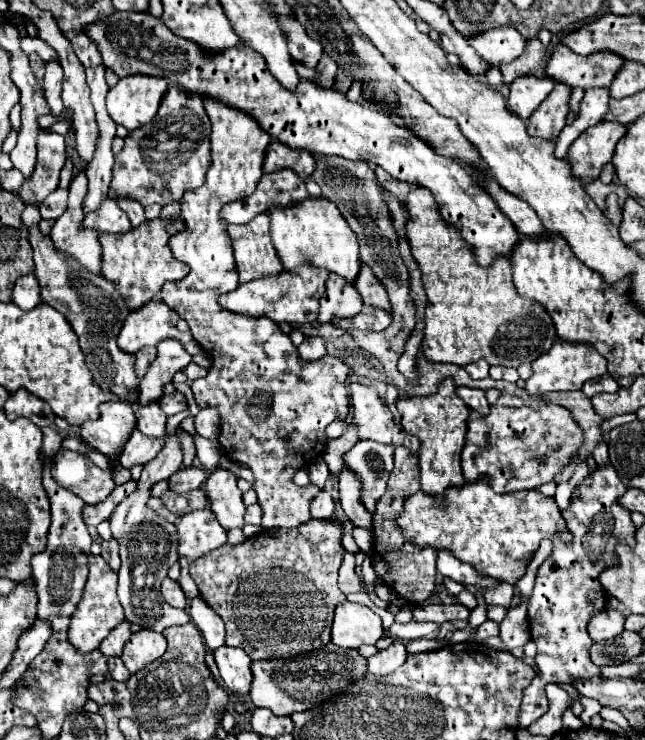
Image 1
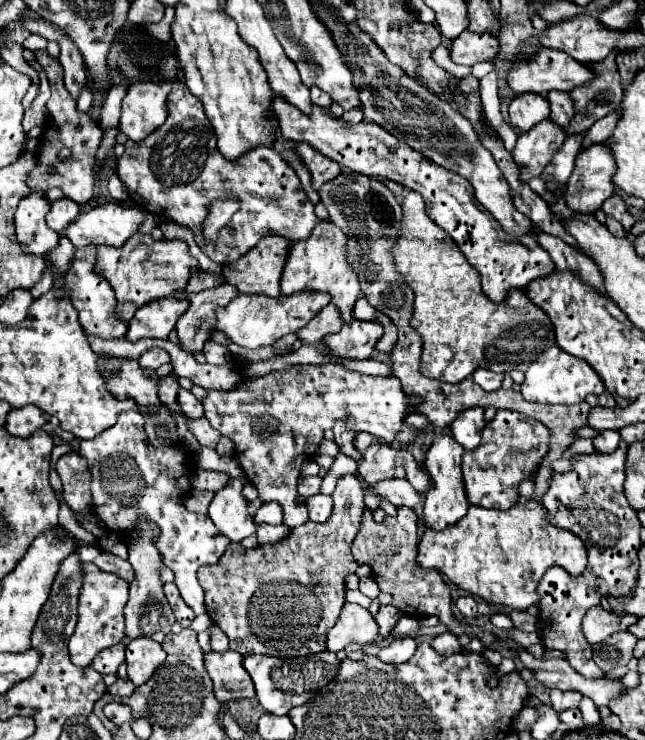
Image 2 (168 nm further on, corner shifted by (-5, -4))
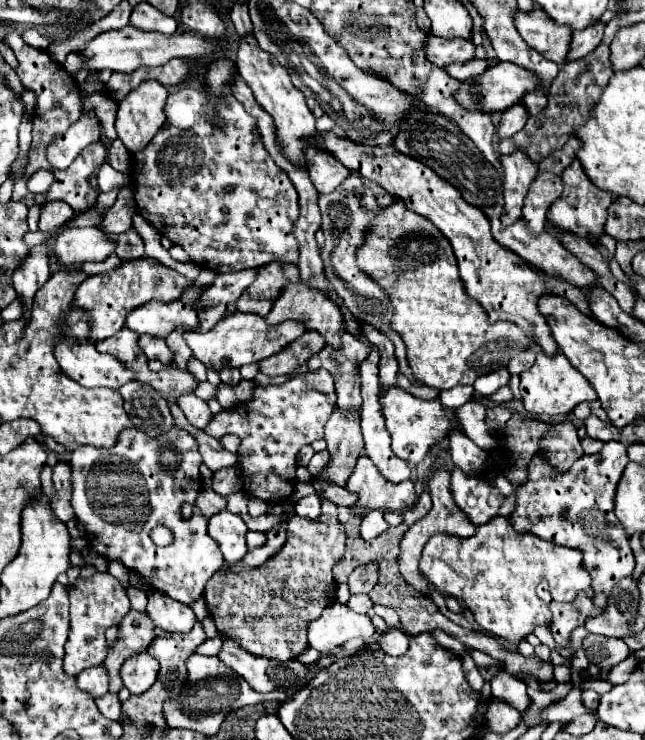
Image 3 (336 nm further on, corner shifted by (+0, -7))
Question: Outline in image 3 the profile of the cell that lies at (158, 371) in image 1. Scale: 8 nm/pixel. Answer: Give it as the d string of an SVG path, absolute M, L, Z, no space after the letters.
M258 268L218 274L214 284L198 298L198 304L234 304L240 294L256 280Z

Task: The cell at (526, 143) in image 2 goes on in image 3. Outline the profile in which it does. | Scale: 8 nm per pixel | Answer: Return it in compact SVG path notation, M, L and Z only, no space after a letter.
M516 150L510 156L500 156L504 174L502 174L502 194L504 194L504 212L502 212L502 226L510 226L520 218L524 198L528 194L528 186L532 178L538 174L538 164L534 164L522 150Z

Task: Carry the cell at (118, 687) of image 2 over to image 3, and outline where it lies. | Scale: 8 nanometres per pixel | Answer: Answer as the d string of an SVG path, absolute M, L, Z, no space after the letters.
M104 694L102 698L96 700L96 706L98 710L110 718L110 720L118 720L120 718L120 700L118 700L118 694Z

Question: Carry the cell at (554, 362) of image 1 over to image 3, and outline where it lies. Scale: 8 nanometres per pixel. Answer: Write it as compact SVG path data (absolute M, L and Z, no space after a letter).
M540 352L534 366L520 374L520 394L526 412L548 414L548 416L570 414L576 404L598 398L596 392L592 390L592 384L568 362L568 358L564 358L562 352L554 356L546 356L544 352Z

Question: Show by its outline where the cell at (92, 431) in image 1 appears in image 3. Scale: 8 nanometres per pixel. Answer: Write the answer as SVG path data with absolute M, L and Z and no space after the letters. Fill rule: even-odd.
M172 426L168 436L164 434L156 440L140 430L124 430L118 444L110 450L80 446L70 454L72 506L76 518L90 532L88 536L94 538L90 540L90 552L110 562L122 562L128 570L146 578L150 588L182 604L198 600L210 576L224 566L220 548L208 536L208 518L196 506L202 482L198 480L198 464L194 458L202 458L196 438L178 426ZM166 442L172 442L184 458L176 472L164 472L158 466L160 446ZM184 504L192 510L184 510ZM158 524L170 528L174 534L174 542L166 548L158 548L150 540L150 530Z

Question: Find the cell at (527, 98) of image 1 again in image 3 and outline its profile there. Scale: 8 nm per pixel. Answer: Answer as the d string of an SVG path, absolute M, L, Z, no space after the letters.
M520 104L504 110L504 112L502 112L500 126L498 126L498 138L504 140L504 138L514 136L518 130L524 128L526 120L528 120L528 112L526 112L526 108L520 106Z

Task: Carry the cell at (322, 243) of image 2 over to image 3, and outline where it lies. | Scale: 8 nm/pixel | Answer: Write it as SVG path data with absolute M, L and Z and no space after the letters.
M302 280L296 282L296 284L288 284L282 290L282 296L274 302L274 308L270 310L270 314L266 316L266 322L270 326L276 326L276 324L286 322L286 320L302 322L306 330L322 334L324 340L326 340L326 346L340 348L340 334L342 334L342 314L340 314L340 308L332 300L328 300L324 294L320 294L316 290L310 290Z

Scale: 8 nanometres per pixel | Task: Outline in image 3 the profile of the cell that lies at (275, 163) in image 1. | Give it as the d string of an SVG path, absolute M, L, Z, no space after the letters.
M310 146L306 148L306 158L308 158L310 180L320 194L334 192L336 186L340 186L350 174L350 170L326 150Z

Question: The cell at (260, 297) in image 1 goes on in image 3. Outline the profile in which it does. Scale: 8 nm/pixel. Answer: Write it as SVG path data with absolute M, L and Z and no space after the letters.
M234 312L230 316L224 316L210 332L198 334L198 330L184 332L184 340L190 346L196 360L200 360L206 368L212 368L220 372L222 368L242 368L252 362L260 362L272 354L278 354L284 346L292 344L292 340L300 338L304 334L304 326L300 322L282 322L278 326L268 326L264 318L258 314L244 314Z

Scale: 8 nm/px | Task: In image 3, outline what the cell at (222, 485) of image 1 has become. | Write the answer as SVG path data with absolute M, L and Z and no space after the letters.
M222 510L220 514L212 516L208 524L208 534L218 542L226 564L234 564L242 560L244 554L248 552L246 532L248 528L242 522L242 518L228 510Z

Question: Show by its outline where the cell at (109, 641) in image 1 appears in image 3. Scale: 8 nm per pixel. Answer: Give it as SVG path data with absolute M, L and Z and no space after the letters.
M94 666L78 674L76 684L80 690L88 692L92 698L100 698L108 692L108 674L104 666Z

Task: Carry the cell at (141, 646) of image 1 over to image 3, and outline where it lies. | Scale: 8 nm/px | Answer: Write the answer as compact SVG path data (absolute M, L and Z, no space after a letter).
M148 652L128 658L120 668L122 682L130 690L130 694L146 692L156 682L156 674L158 674L158 662Z

